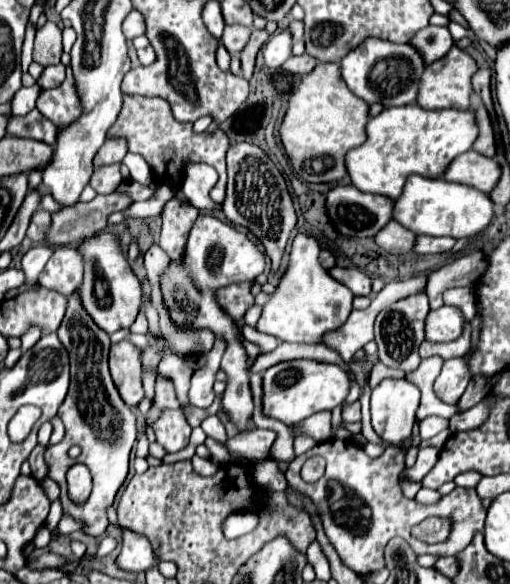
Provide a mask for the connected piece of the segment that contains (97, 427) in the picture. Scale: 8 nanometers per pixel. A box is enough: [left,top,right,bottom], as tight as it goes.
[45,292,137,536]

